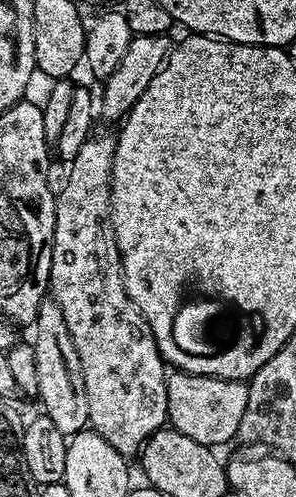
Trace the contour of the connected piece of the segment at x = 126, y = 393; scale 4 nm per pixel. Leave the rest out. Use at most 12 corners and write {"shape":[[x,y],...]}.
{"shape":[[116,135],[55,200],[50,295],[89,426],[138,455],[168,425],[165,359],[123,283]]}

